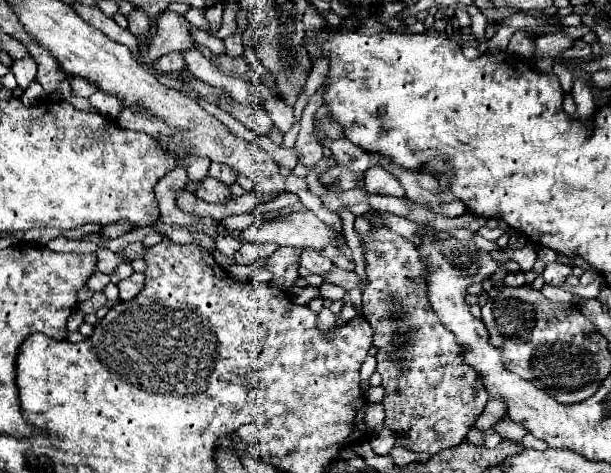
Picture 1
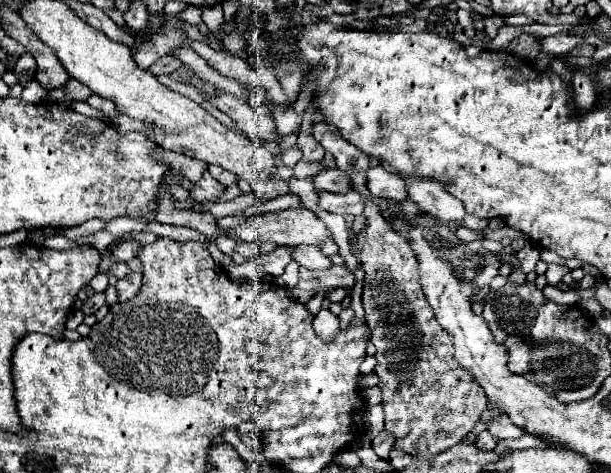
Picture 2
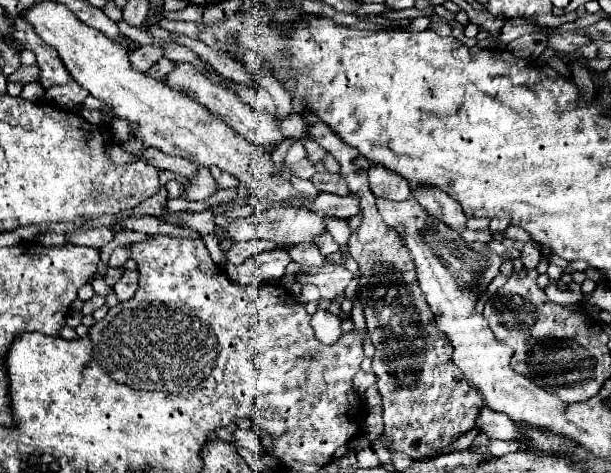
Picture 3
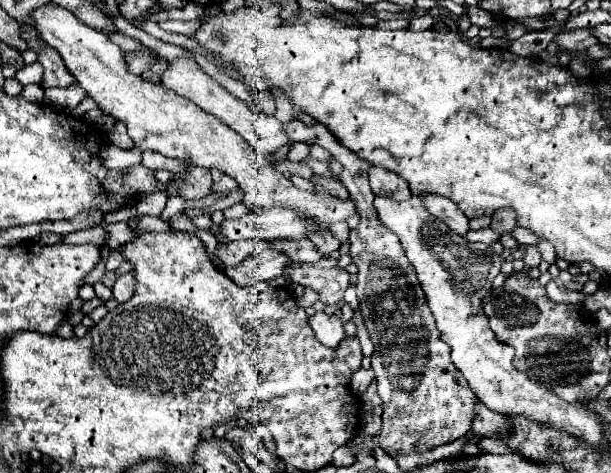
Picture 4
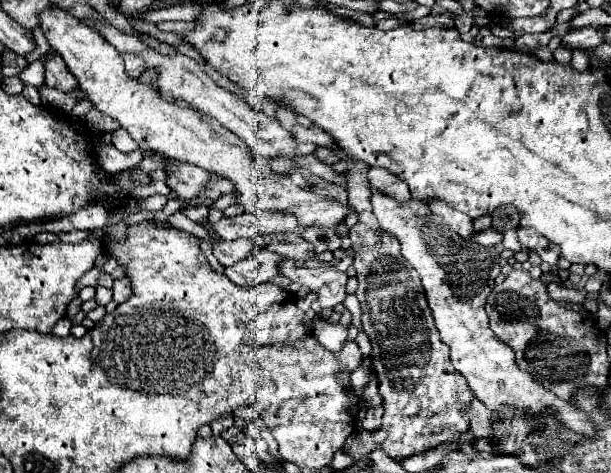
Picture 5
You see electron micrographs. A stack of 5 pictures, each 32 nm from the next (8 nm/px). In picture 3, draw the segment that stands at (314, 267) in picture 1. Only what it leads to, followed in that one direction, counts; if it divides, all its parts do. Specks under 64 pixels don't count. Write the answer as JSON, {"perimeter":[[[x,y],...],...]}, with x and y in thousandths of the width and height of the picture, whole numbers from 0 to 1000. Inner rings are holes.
{"perimeter":[[[484,516],[484,520],[468,520],[475,533],[475,545],[484,550],[488,558],[501,562],[501,567],[527,567],[537,545],[520,529],[517,516]]]}

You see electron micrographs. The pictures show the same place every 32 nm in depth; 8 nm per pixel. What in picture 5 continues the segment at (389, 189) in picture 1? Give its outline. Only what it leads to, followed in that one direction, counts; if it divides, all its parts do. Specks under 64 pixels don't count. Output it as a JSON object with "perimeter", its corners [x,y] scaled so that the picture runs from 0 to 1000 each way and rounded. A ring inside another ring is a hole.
{"perimeter":[[[606,355],[602,359],[602,381],[606,381],[606,393],[612,402],[622,402],[628,406],[632,414],[642,414],[645,423],[671,423],[671,402],[668,402],[668,389],[661,389],[661,381],[655,381],[648,368],[635,364],[635,359],[625,359],[625,355]]]}

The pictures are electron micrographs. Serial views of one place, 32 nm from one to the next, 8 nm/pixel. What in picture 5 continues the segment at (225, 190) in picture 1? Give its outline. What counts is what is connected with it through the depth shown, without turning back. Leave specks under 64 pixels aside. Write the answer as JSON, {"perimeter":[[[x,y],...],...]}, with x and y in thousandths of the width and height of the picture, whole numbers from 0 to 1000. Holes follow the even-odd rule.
{"perimeter":[[[288,342],[285,359],[275,364],[275,381],[272,389],[291,406],[295,419],[314,423],[321,414],[327,414],[327,406],[334,406],[334,389],[340,389],[344,368],[334,364],[334,355],[324,355],[318,347],[298,347]]]}

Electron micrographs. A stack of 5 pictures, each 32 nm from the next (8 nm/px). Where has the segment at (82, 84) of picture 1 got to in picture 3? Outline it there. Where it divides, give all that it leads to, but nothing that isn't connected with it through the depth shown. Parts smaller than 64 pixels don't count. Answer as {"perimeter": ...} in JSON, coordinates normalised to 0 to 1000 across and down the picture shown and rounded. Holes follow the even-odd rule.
{"perimeter":[[[118,169],[118,173],[111,173],[108,182],[75,190],[75,211],[79,211],[82,220],[105,224],[105,228],[118,233],[124,220],[134,220],[144,199],[147,199],[147,195],[144,195],[141,186],[134,186],[124,169]]]}

